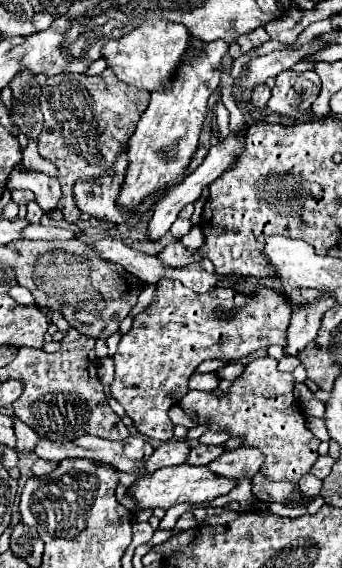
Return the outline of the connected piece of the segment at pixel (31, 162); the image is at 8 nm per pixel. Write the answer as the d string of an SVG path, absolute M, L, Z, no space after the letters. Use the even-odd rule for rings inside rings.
M27 138L27 146L23 150L23 166L25 168L33 168L33 170L41 170L50 177L57 177L56 166L48 160L43 160L37 152L37 142L33 138Z

